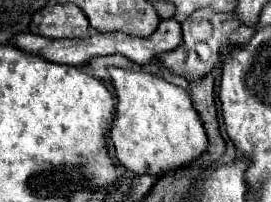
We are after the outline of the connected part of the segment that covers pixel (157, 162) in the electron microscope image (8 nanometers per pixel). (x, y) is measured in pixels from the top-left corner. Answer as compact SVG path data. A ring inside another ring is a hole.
M109 68L109 74L117 94L117 112L109 134L115 156L123 168L135 176L151 174L159 178L189 166L203 150L207 150L203 124L189 94L183 88L147 72Z

